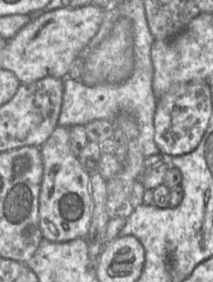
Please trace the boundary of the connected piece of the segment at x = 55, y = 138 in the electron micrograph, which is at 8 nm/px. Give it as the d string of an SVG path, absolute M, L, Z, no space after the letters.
M57 125L40 146L43 178L39 194L39 222L43 238L51 242L66 242L85 238L92 217L90 174L83 168L70 148L70 127Z

